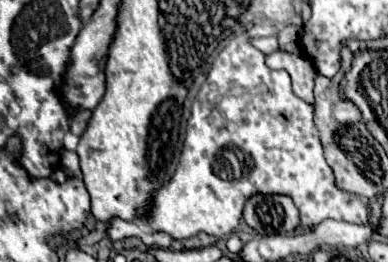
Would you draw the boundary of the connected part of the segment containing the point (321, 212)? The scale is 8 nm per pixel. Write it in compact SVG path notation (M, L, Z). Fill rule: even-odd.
M255 24L249 32L232 34L219 43L207 80L193 102L191 118L187 120L187 136L175 174L151 194L151 210L141 218L153 232L165 232L175 240L185 240L199 232L207 232L217 238L227 236L239 226L245 200L257 192L291 196L299 210L303 230L311 230L327 218L351 224L367 222L367 208L361 198L337 188L335 184L333 170L325 162L319 134L315 130L314 109L293 94L289 74L285 74L285 70L269 70L265 66L263 52L249 44L251 36L261 38L275 32L277 28L273 24ZM245 162L251 164L251 170L245 170Z

